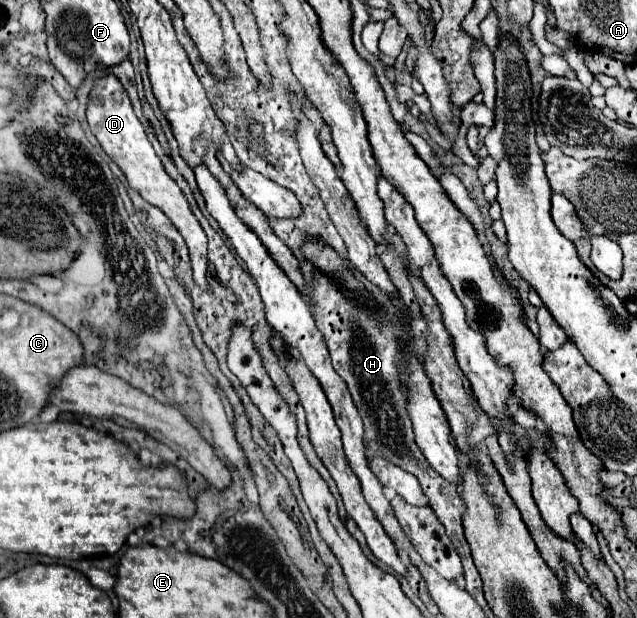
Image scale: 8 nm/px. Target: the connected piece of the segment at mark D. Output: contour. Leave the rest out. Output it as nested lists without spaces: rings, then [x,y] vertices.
[[[113,73],[95,79],[93,89],[89,93],[89,103],[87,103],[87,123],[89,123],[91,133],[101,143],[103,151],[125,173],[125,177],[129,181],[129,187],[135,189],[147,203],[159,207],[173,221],[173,225],[179,229],[179,233],[183,235],[183,239],[189,247],[189,257],[191,257],[191,263],[193,263],[195,283],[199,287],[207,289],[209,283],[205,279],[205,271],[207,271],[207,237],[205,237],[205,231],[201,229],[195,215],[191,213],[189,203],[187,203],[185,195],[181,193],[181,189],[177,187],[177,183],[163,169],[161,159],[155,155],[147,135],[145,135],[143,125],[139,123],[139,119],[133,113],[127,91],[123,89],[123,85],[119,83],[119,79]]]

